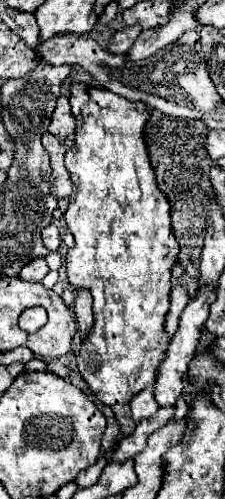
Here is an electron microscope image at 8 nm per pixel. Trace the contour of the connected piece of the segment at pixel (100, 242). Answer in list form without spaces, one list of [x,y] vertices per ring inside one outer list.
[[[72,84],[72,90],[70,90],[70,106],[72,106],[72,114],[76,116],[76,138],[74,138],[74,148],[68,150],[66,154],[66,168],[70,172],[70,178],[72,178],[72,186],[74,186],[74,192],[70,194],[68,202],[68,210],[64,212],[64,220],[66,220],[66,226],[68,230],[72,232],[74,236],[74,246],[68,250],[66,254],[66,276],[68,276],[68,282],[74,290],[88,290],[94,298],[94,326],[92,330],[88,332],[86,340],[82,340],[82,346],[80,346],[80,352],[76,356],[76,364],[78,364],[78,372],[80,376],[86,380],[90,392],[106,406],[112,408],[114,412],[114,418],[120,426],[120,436],[116,440],[120,440],[122,436],[128,436],[136,424],[132,420],[132,414],[130,414],[130,400],[132,396],[136,396],[140,390],[144,388],[154,388],[154,382],[156,382],[156,368],[158,364],[164,360],[164,354],[166,354],[166,348],[170,344],[170,336],[166,334],[164,330],[164,318],[166,318],[166,312],[170,308],[170,290],[172,290],[172,266],[176,264],[176,258],[178,258],[178,252],[180,252],[180,246],[172,234],[172,224],[170,224],[170,204],[166,200],[166,196],[162,194],[162,190],[156,186],[156,176],[154,176],[154,168],[150,166],[148,162],[148,150],[144,146],[144,124],[148,120],[148,108],[142,104],[142,102],[130,102],[118,94],[112,94],[108,90],[96,90],[96,88],[88,88],[88,86],[82,86],[82,84]]]

